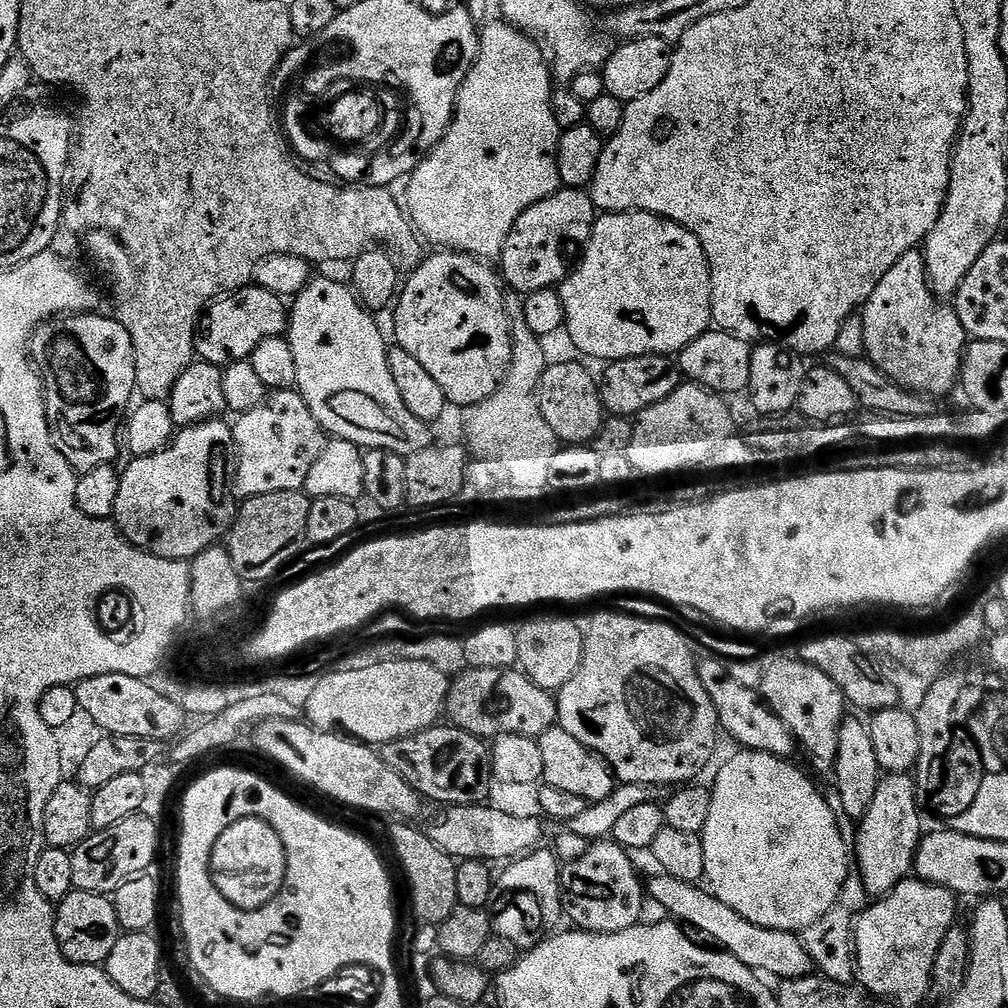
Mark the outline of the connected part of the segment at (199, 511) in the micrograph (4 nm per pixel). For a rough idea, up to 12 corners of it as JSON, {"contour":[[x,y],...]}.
{"contour":[[232,424],[179,429],[120,474],[114,523],[136,548],[191,562],[232,531],[212,480]]}

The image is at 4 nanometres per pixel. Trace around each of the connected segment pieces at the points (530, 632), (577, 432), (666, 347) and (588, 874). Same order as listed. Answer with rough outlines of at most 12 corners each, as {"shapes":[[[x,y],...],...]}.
{"shapes":[[[564,616],[516,628],[519,671],[559,693],[582,662],[585,629]],[[549,363],[538,393],[557,441],[587,445],[606,419],[597,377]],[[609,212],[558,291],[579,355],[678,354],[712,324],[690,230]],[[596,842],[560,870],[577,929],[640,923],[646,884],[628,849]]]}

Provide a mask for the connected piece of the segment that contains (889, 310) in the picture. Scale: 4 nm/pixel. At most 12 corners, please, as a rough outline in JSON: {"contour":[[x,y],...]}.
{"contour":[[902,254],[864,303],[866,359],[909,392],[955,389],[970,337]]}

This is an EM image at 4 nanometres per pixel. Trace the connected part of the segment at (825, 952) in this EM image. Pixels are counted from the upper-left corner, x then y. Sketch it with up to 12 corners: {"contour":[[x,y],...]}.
{"contour":[[850,874],[830,910],[802,933],[819,975],[856,980],[856,920],[870,897]]}

